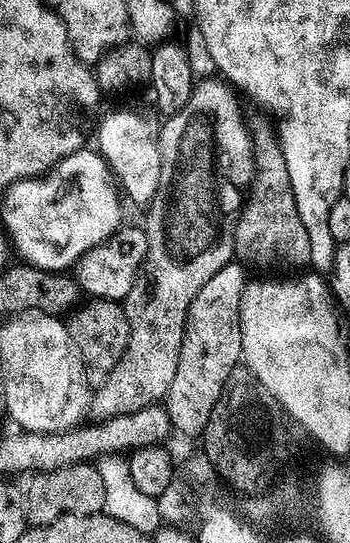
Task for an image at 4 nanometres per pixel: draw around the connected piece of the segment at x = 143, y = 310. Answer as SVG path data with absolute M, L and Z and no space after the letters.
M201 78L194 83L187 104L161 125L161 185L156 199L148 207L149 221L143 224L149 250L143 275L123 301L129 323L127 350L93 392L91 408L94 413L98 412L98 417L135 414L135 410L164 401L179 366L179 350L183 346L191 302L206 282L234 259L235 226L257 170L255 143L249 137L240 102L238 93L224 79Z

